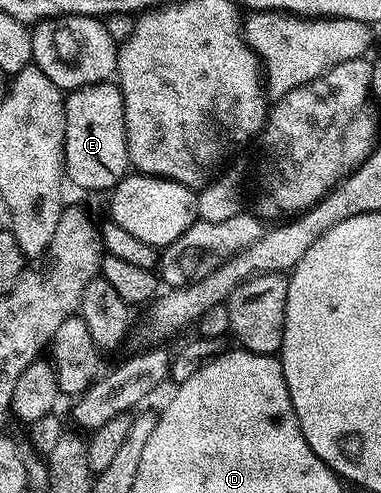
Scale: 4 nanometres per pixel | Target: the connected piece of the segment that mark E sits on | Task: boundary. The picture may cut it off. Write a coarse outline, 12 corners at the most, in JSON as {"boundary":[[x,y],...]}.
{"boundary":[[123,91],[66,93],[63,166],[106,193],[129,172]]}

